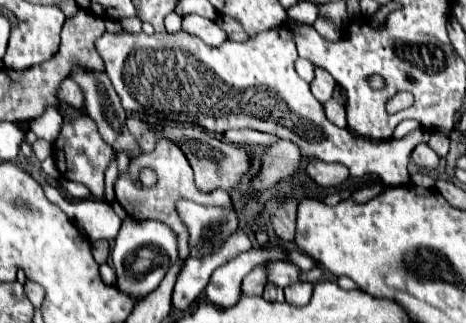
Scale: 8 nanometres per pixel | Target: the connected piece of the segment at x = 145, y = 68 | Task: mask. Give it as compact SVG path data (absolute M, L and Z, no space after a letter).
M287 23L283 25L277 25L275 29L267 29L267 33L259 33L259 37L249 37L247 41L225 41L225 47L211 47L203 41L199 41L199 37L191 37L187 35L185 31L179 31L179 33L153 33L153 35L145 35L145 33L117 33L117 35L111 35L111 33L105 33L103 37L97 39L97 51L99 55L103 57L105 61L105 71L117 91L117 95L121 97L121 103L123 103L123 109L125 111L137 111L137 113L143 113L143 115L151 115L159 121L181 121L181 123L197 123L201 127L205 127L207 131L211 133L225 133L229 129L255 129L255 131L265 131L265 133L275 133L279 135L281 139L287 139L287 141L293 141L301 147L301 155L307 159L307 157L319 157L321 161L337 161L337 163L343 163L349 171L351 171L351 177L365 177L365 175L375 175L379 177L385 185L391 185L391 187L397 187L397 185L407 185L409 183L409 157L411 157L411 151L415 149L415 145L419 143L427 143L431 133L429 131L423 131L423 129L417 129L417 131L411 131L407 137L403 139L387 139L387 141L367 141L367 137L359 137L357 133L351 133L349 129L339 129L335 127L331 121L327 121L325 117L325 111L323 111L323 105L313 97L311 89L309 89L309 83L305 83L297 71L295 71L295 61L297 61L297 49L295 49L295 33L291 31L291 27Z

